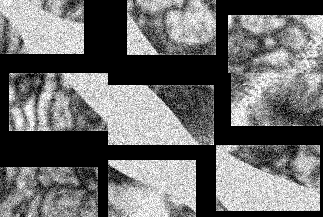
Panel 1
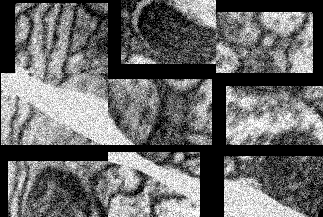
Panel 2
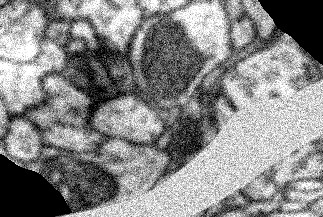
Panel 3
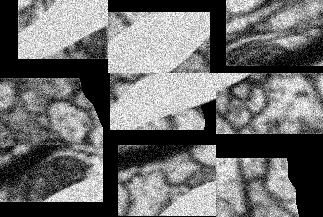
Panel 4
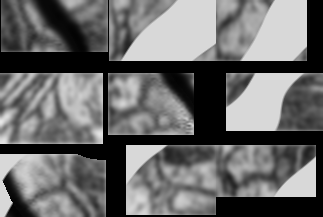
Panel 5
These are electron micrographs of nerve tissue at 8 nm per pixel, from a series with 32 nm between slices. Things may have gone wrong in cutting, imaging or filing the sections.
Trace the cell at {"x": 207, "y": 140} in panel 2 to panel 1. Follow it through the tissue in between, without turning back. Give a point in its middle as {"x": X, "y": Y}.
{"x": 279, "y": 58}

